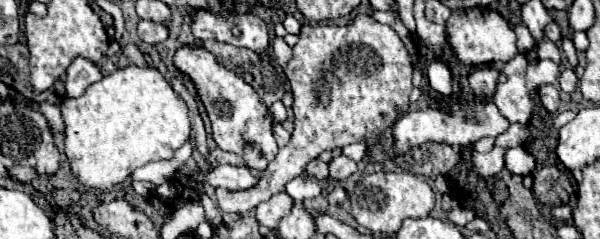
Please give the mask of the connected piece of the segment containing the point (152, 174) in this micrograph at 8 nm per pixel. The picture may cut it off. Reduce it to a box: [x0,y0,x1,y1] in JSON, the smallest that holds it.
[132,142,192,186]

